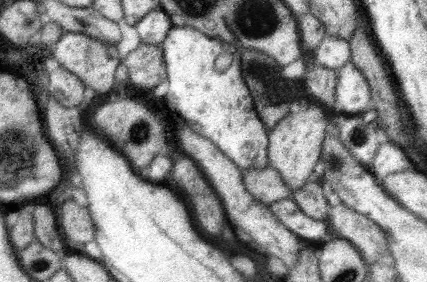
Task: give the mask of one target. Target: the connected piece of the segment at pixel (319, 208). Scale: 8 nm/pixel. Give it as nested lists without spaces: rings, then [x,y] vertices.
[[[308,180],[302,188],[298,188],[294,194],[290,194],[290,198],[294,200],[294,204],[298,206],[298,210],[304,216],[308,216],[312,220],[320,220],[320,222],[328,220],[328,212],[332,206],[326,202],[326,198],[322,194],[320,180]]]

